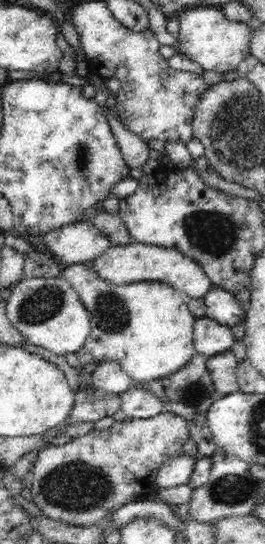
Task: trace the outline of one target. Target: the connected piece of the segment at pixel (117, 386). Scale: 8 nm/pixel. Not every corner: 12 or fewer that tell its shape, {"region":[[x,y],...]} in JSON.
{"region":[[102,361],[92,372],[92,387],[123,394],[132,383],[114,361]]}

